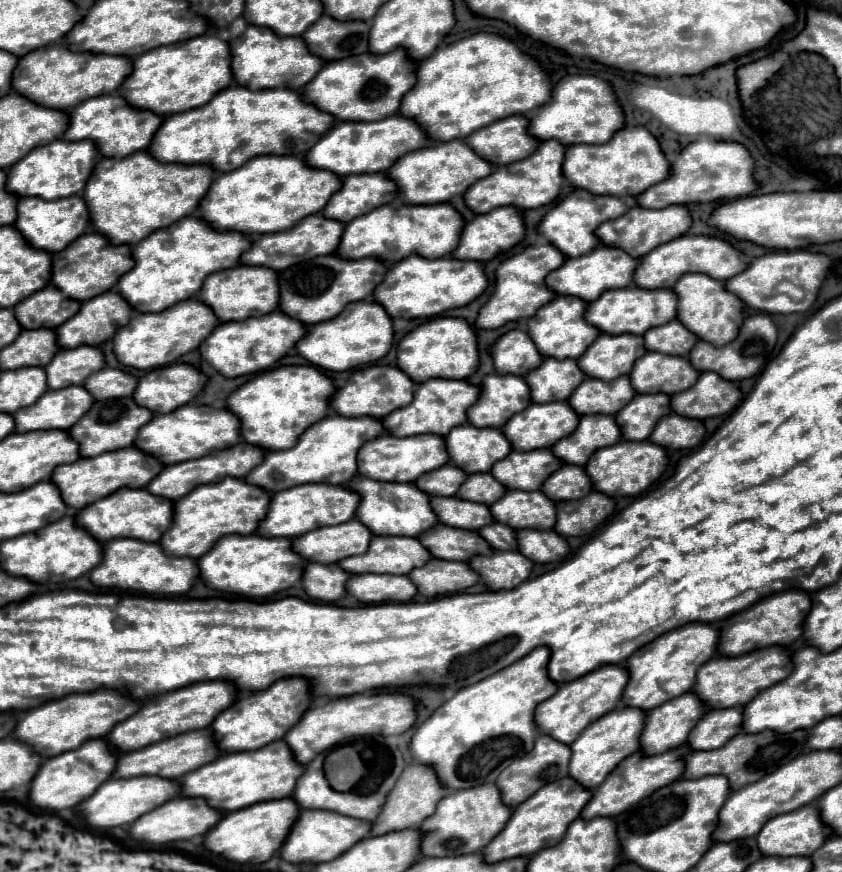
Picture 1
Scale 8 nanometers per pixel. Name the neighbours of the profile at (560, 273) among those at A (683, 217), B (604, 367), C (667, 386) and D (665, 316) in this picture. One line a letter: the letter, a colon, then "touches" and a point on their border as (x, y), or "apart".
A: touches (619, 249)
B: apart
C: apart
D: touches (606, 291)

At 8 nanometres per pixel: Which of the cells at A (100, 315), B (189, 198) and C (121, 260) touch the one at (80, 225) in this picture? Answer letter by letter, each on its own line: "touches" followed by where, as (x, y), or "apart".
A: apart
B: touches (87, 210)
C: touches (71, 242)

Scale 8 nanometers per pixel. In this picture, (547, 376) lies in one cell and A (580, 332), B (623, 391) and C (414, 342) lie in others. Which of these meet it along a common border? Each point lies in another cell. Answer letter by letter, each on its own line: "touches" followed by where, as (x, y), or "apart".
A: touches (559, 358)
B: touches (575, 388)
C: apart

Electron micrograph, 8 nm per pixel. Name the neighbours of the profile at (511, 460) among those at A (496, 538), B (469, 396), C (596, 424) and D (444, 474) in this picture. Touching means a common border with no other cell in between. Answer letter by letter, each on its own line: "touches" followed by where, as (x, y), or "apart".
A: apart
B: apart
C: touches (556, 456)
D: apart

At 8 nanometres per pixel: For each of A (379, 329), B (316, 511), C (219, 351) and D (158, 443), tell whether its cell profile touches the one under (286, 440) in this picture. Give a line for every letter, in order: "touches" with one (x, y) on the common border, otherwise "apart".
A: touches (316, 367)
B: apart
C: touches (261, 372)
D: touches (237, 419)

